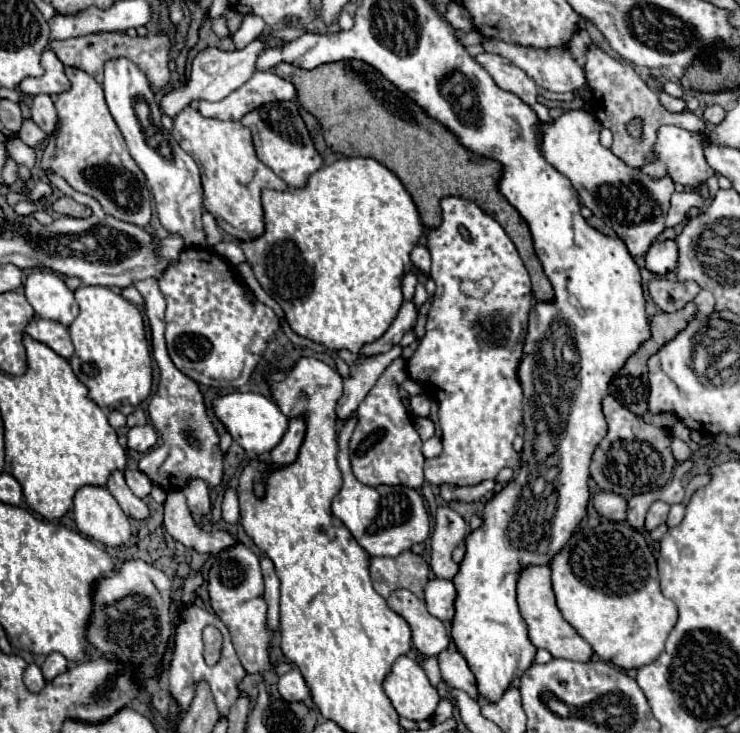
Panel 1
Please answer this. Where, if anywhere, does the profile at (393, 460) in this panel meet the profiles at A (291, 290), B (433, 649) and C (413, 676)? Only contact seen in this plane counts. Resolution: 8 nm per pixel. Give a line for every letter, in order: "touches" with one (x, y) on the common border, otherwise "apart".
A: apart
B: apart
C: apart

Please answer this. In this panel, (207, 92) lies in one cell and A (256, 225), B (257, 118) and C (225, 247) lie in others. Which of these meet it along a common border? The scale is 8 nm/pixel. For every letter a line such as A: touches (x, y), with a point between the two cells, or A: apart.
A: touches (181, 110)
B: apart
C: apart

